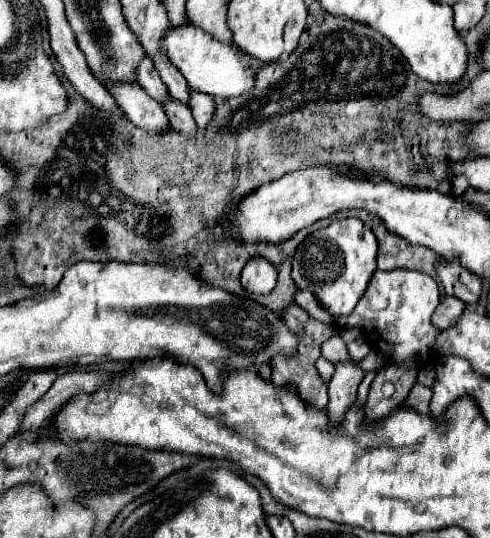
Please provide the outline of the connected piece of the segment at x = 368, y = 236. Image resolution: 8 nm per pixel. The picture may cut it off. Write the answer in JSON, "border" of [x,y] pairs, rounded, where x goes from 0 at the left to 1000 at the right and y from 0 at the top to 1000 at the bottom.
{"border":[[[708,403],[680,411],[671,422],[635,433],[606,459],[594,507],[598,522],[606,537],[635,541],[680,589],[712,586],[741,552],[753,519],[769,504],[769,463],[765,433],[757,426],[745,429],[737,407]]]}

